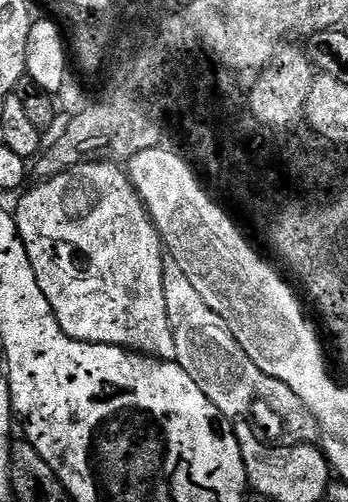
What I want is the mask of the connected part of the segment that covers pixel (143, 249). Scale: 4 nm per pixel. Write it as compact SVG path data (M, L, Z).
M99 162L97 164L81 164L70 168L64 174L56 174L50 180L35 183L31 192L21 193L22 201L18 204L16 219L18 233L24 242L24 250L28 250L28 262L32 262L32 270L36 274L36 282L40 290L44 290L44 298L52 306L56 318L63 330L74 340L83 340L89 344L115 344L118 348L124 348L139 354L153 356L156 360L176 360L176 345L173 341L172 326L169 325L168 311L165 310L164 300L164 270L162 260L164 257L164 245L162 237L158 234L158 228L150 219L146 205L142 203L134 185L130 182L129 175L122 172L117 163Z

